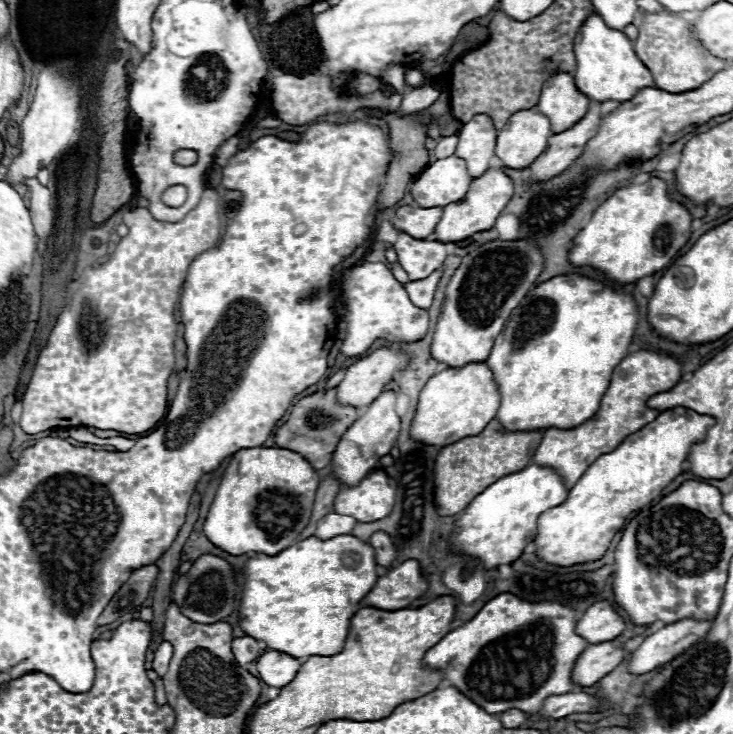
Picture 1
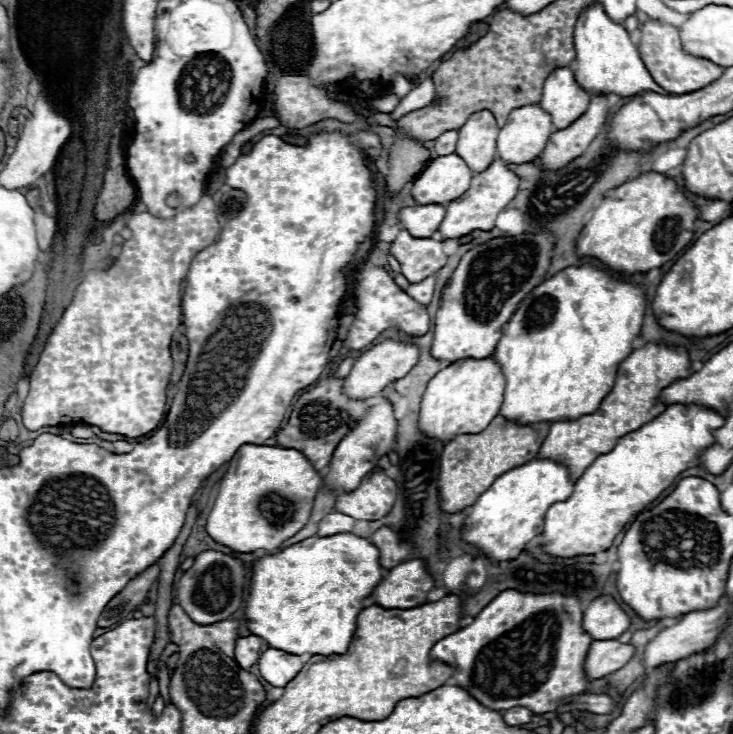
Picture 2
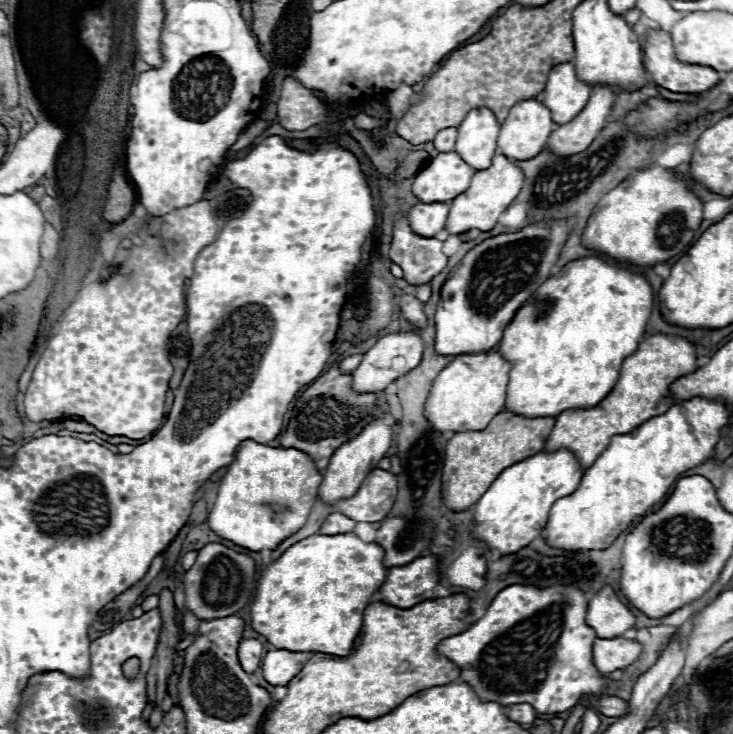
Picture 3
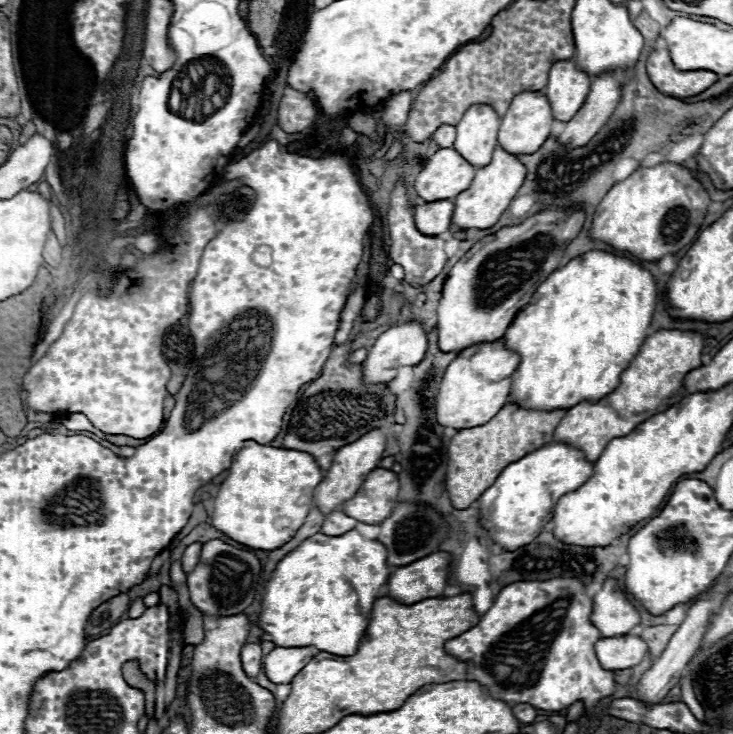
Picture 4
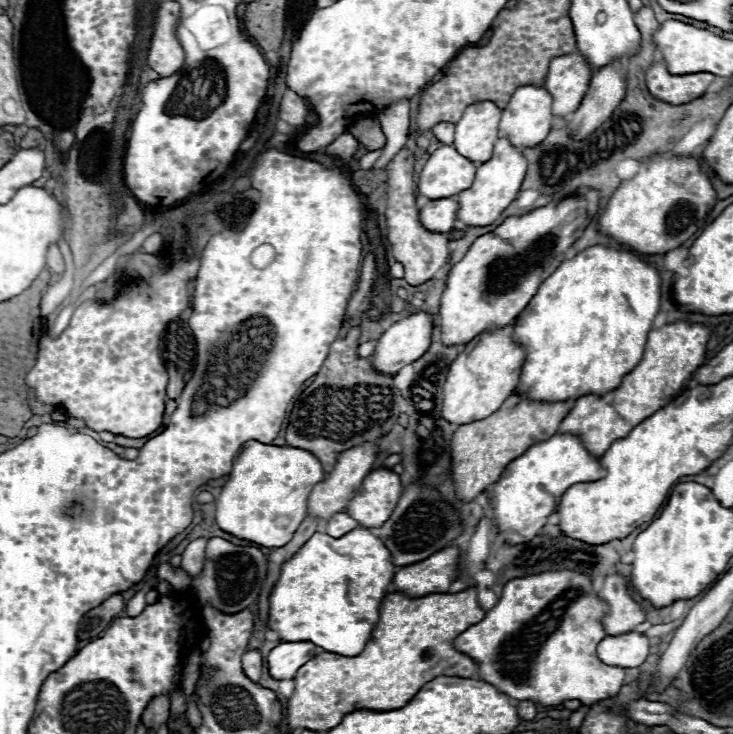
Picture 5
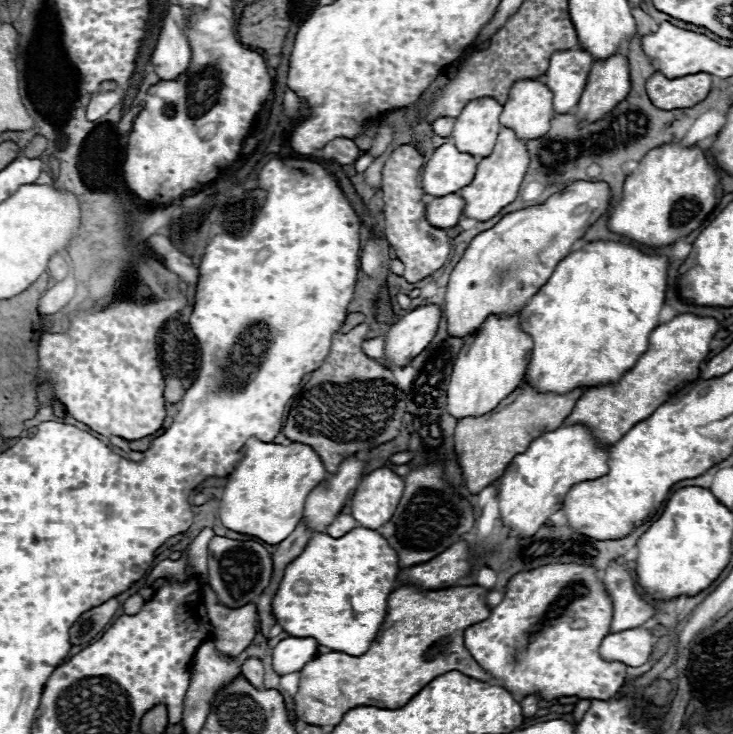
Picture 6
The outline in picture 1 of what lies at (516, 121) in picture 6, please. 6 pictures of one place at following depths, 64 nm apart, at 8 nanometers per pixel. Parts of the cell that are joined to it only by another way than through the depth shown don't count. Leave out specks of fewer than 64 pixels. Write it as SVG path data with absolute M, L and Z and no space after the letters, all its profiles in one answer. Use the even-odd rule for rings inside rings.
M520 110L498 132L496 156L504 166L522 170L546 150L546 138L550 138L550 134L552 130L546 116L534 110Z

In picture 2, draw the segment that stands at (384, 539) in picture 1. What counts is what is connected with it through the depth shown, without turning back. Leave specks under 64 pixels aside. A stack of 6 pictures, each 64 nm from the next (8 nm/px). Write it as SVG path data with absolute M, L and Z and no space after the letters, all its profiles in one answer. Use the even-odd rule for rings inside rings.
M380 528L372 534L372 544L378 546L380 550L380 564L384 568L394 568L400 562L408 560L408 554L412 550L412 546L404 544L398 536L398 532L394 532L392 528Z

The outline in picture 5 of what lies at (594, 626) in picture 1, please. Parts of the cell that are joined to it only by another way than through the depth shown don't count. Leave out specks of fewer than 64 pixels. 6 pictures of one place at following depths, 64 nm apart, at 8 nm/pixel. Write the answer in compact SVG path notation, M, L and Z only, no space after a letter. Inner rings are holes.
M618 574L606 576L598 598L608 606L608 612L602 616L602 624L608 636L626 634L646 620L644 610L632 600L628 592L626 578Z

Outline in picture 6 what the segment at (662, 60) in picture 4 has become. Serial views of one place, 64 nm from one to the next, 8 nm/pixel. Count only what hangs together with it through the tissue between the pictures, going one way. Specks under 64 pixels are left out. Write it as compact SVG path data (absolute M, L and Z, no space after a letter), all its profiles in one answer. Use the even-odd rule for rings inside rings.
M660 70L654 72L648 82L646 90L654 106L664 110L686 108L702 102L710 92L710 74L694 74L694 76L680 76L680 78L666 78Z

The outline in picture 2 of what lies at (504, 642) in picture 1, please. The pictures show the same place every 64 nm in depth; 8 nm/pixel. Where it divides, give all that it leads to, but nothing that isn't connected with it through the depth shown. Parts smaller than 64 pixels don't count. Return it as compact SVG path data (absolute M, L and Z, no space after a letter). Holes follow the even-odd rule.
M504 590L474 618L472 624L438 640L430 650L430 658L454 666L452 678L456 686L470 692L486 708L508 710L510 706L526 706L534 714L544 714L554 710L558 700L582 694L590 686L590 680L582 670L590 644L590 634L582 630L582 610L576 596Z

